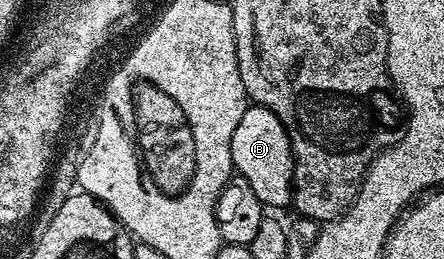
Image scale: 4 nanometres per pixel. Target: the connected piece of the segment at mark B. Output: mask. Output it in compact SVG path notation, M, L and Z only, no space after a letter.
M260 104L248 107L238 121L234 138L230 138L230 154L235 175L245 180L250 190L254 190L261 204L269 209L289 207L292 204L296 157L292 155L292 143L278 114L266 110Z

